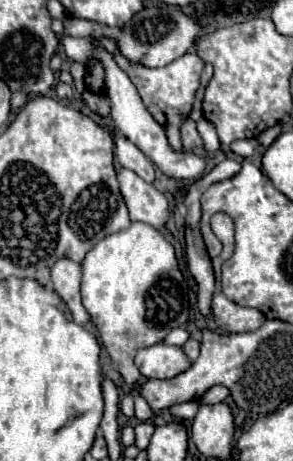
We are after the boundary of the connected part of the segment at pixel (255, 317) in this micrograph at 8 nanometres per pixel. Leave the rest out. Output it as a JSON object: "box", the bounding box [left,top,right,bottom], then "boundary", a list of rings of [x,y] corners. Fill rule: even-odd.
{"box":[211,283,265,333],"boundary":[[[219,283],[215,285],[211,313],[215,317],[215,323],[229,333],[243,333],[243,331],[255,331],[265,321],[263,313],[251,307],[241,307],[233,301],[229,301],[223,293]]]}

